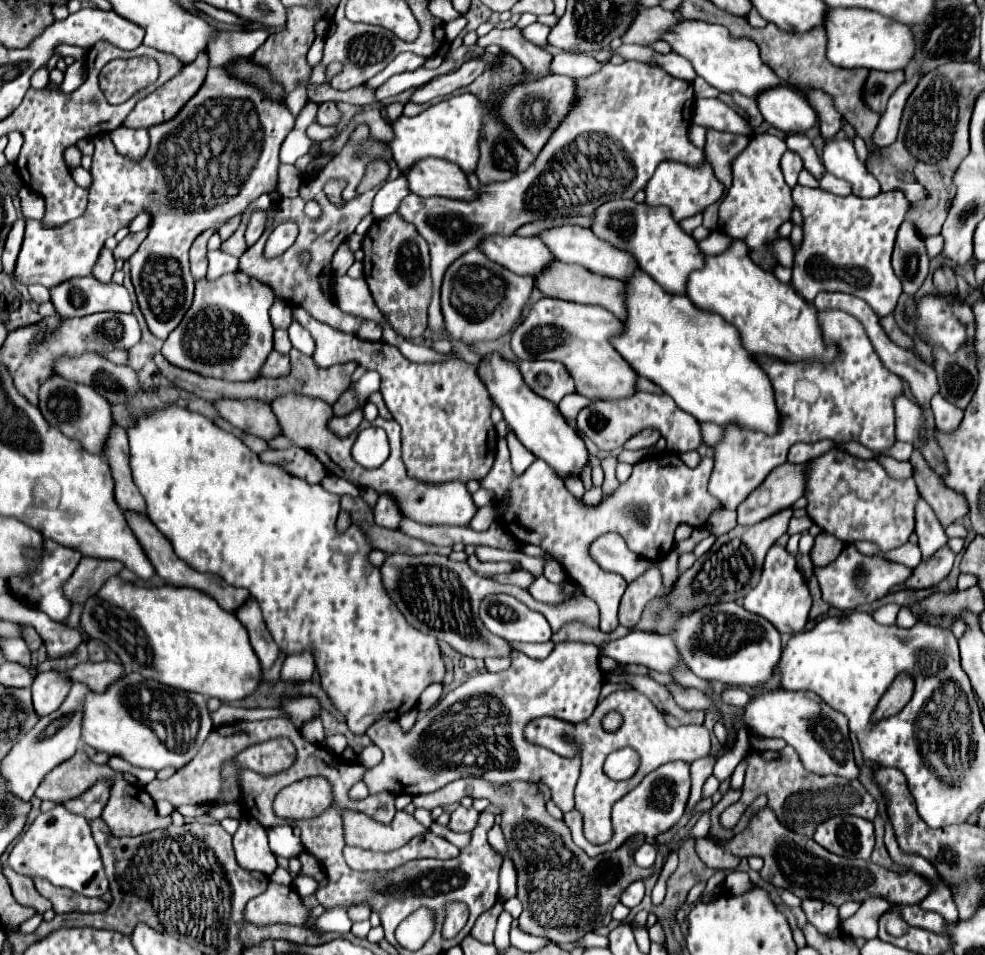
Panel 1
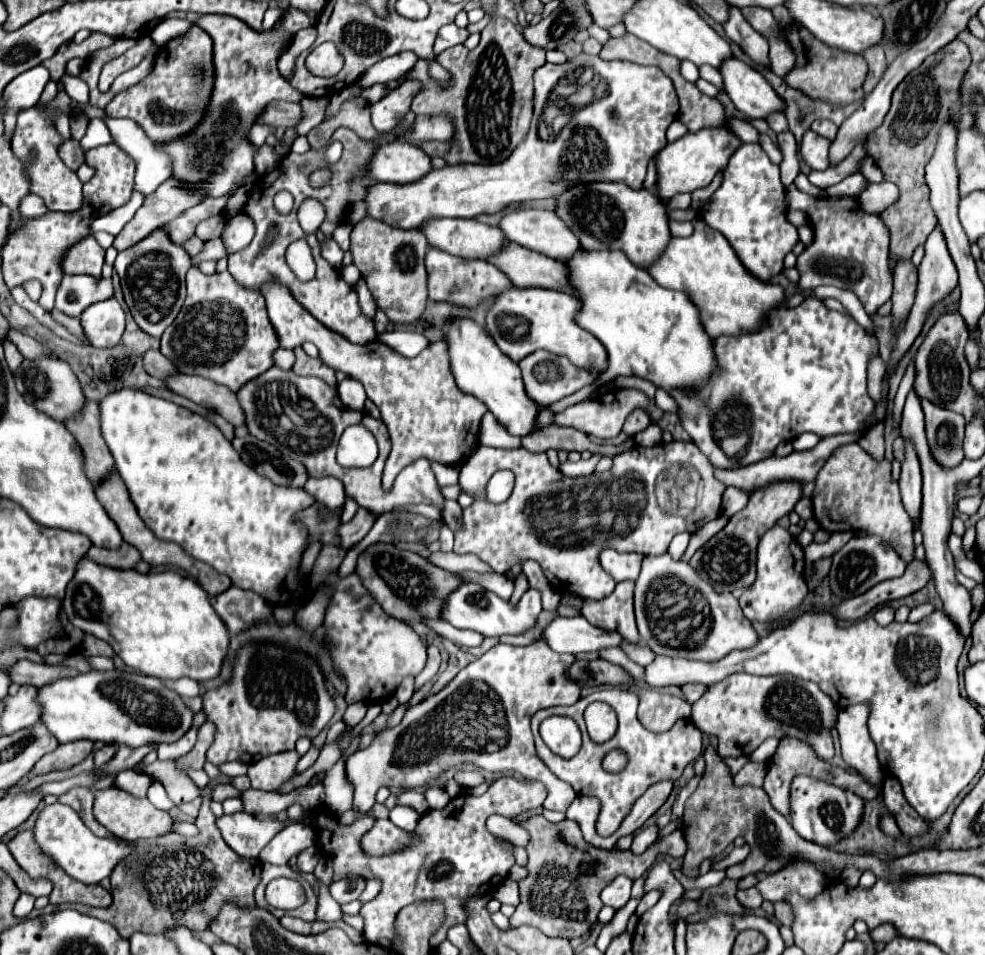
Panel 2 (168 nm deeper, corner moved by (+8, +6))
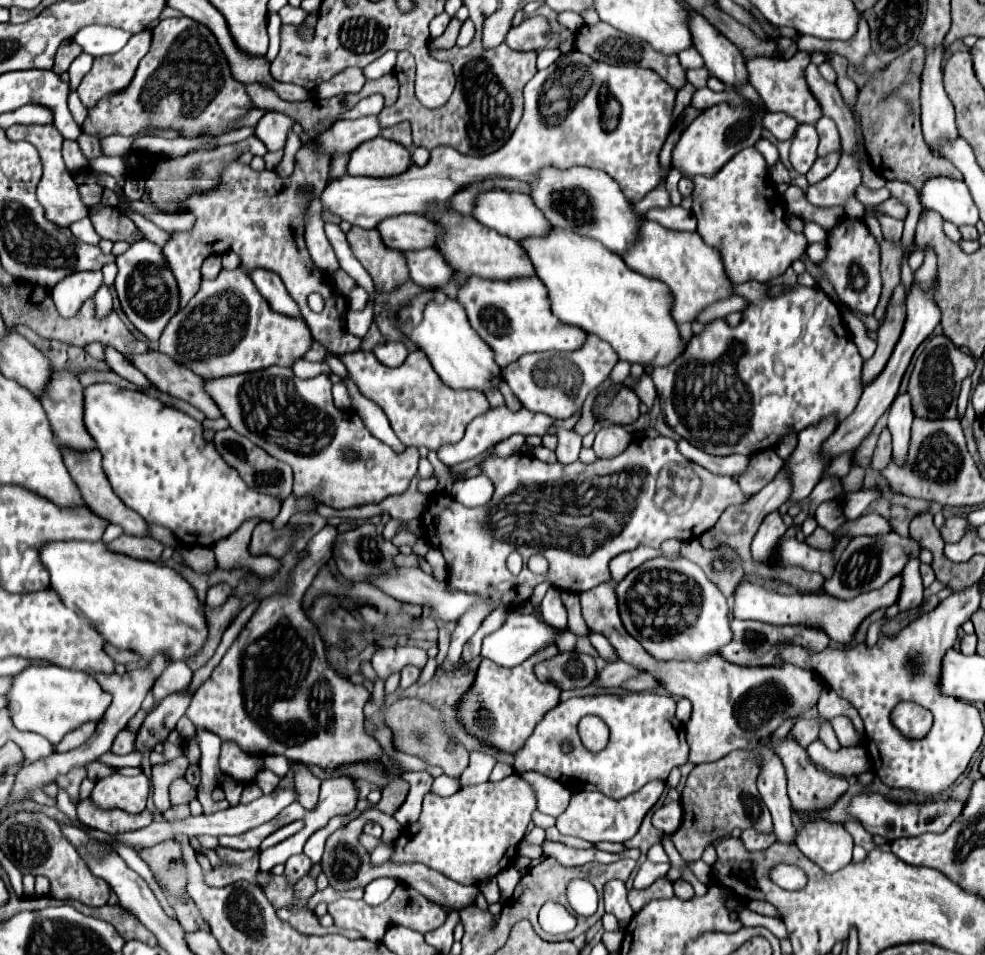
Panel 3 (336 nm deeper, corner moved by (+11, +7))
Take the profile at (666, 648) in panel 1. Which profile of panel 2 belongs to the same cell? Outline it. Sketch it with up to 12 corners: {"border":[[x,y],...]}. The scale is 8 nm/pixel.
{"border":[[557,616],[541,632],[559,654],[619,646],[615,632],[583,616]]}

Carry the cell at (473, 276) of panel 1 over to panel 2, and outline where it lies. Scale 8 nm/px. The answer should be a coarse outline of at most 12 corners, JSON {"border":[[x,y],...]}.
{"border":[[429,248],[429,298],[475,308],[511,286],[485,260]]}

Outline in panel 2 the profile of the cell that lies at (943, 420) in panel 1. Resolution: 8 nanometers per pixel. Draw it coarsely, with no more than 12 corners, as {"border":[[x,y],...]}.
{"border":[[921,400],[931,456],[963,462],[965,420]]}

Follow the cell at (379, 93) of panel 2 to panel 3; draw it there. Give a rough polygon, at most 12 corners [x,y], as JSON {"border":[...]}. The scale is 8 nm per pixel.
{"border":[[346,69],[316,89],[328,99],[358,93],[366,79],[360,69]]}

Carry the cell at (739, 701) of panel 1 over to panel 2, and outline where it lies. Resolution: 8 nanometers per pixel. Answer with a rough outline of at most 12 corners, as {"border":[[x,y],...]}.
{"border":[[683,684],[685,700],[693,704],[703,696],[705,686]]}

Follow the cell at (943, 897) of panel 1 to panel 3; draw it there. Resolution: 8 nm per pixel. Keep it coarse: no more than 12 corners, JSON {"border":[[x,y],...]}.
{"border":[[850,717],[832,719],[842,747],[860,747],[862,735]]}

